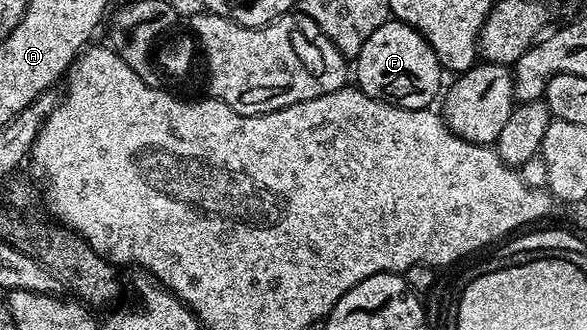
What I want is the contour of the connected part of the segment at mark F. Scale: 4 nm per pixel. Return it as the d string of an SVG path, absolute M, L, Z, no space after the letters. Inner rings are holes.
M397 20L380 24L380 28L376 28L376 32L368 36L368 40L364 40L356 65L358 65L357 89L376 100L400 108L425 110L433 107L443 89L444 71L428 40L424 40L424 36L420 36L420 32L413 30L408 24Z

